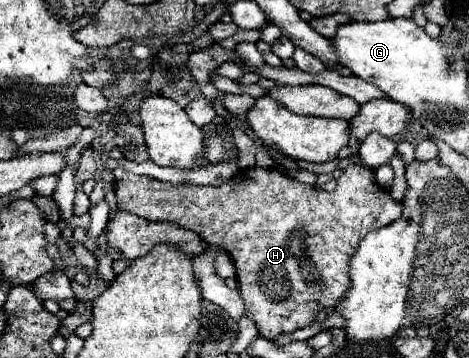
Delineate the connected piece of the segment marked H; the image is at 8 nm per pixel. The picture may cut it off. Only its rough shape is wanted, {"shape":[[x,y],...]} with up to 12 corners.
{"shape":[[276,168],[222,186],[124,174],[118,210],[224,248],[268,340],[350,288],[402,206],[370,168],[332,192]]}

